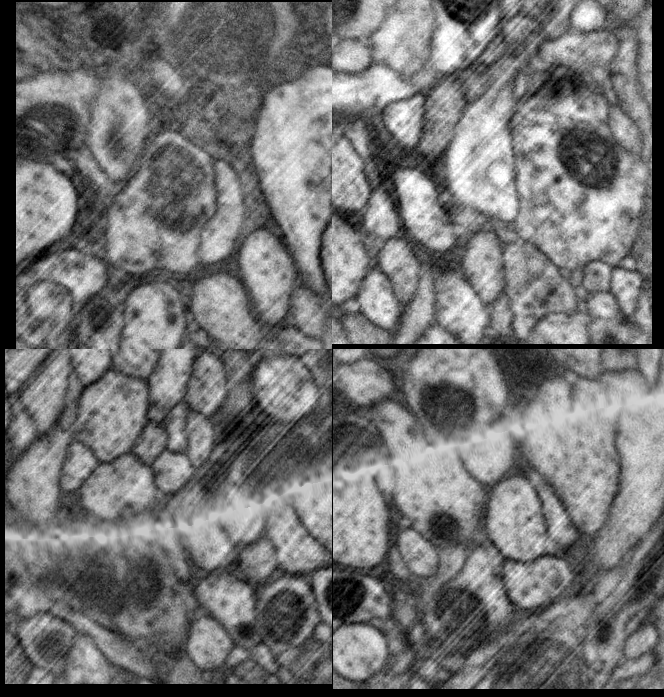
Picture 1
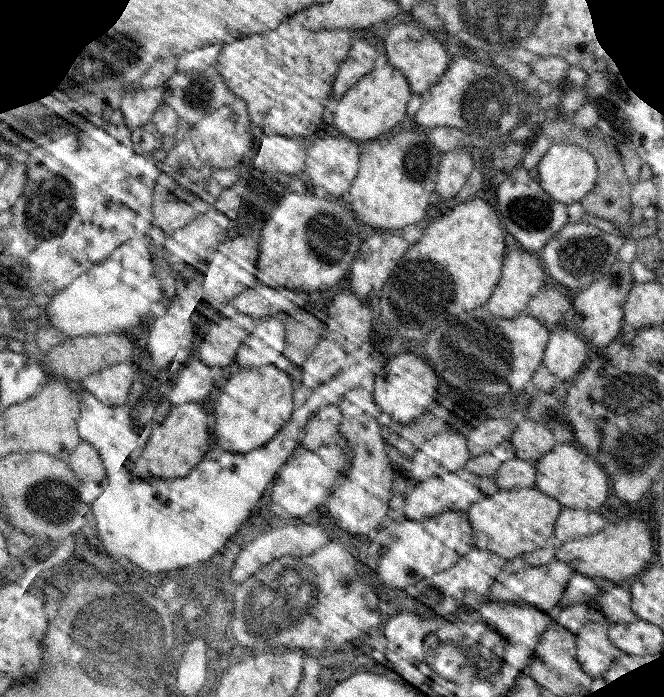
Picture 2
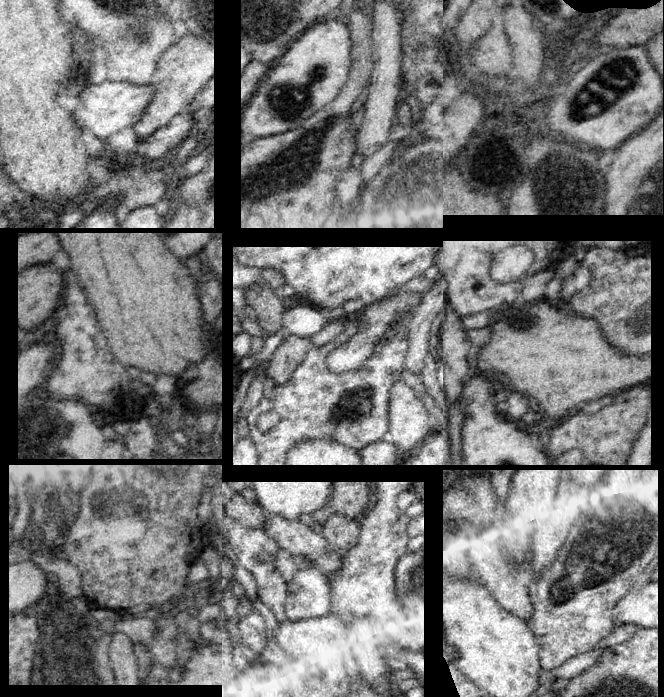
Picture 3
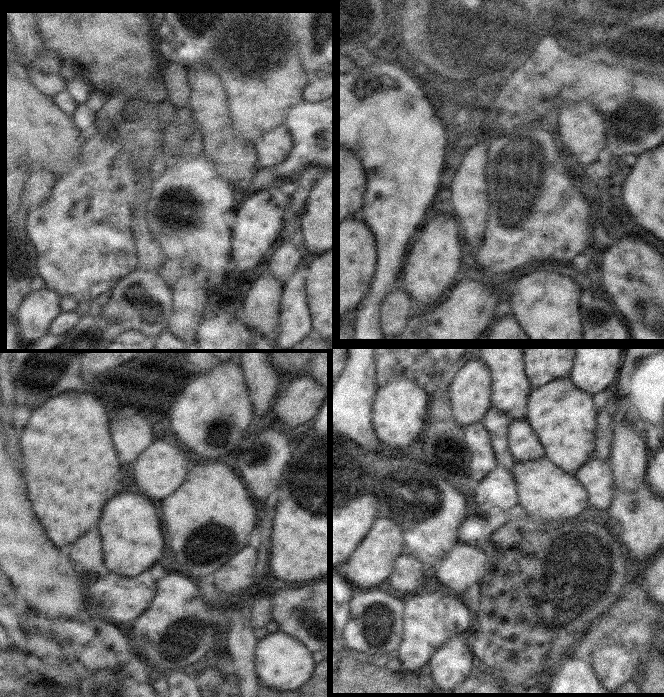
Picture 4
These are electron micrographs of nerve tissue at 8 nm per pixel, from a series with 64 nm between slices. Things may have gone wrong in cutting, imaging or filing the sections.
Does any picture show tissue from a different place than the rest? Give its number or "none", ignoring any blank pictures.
3

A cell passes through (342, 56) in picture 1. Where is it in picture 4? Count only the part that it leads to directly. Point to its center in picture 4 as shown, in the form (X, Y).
(321, 89)

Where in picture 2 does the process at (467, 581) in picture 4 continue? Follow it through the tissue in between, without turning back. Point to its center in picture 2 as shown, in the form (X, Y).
(565, 359)

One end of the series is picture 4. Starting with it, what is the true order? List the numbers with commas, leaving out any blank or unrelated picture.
4, 2, 1

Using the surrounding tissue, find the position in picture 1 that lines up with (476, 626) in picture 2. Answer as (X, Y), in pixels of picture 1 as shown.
(54, 343)

